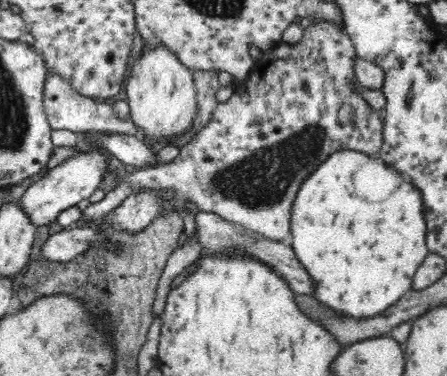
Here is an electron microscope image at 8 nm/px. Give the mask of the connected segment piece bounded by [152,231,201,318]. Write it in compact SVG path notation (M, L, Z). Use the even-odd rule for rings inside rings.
M196 231L195 236L187 238L186 243L182 247L176 248L170 255L166 263L166 268L164 268L164 272L160 275L160 280L158 280L158 286L156 287L156 298L154 299L154 304L152 304L153 318L163 314L168 294L172 292L170 286L172 280L179 275L185 267L196 262L201 256L201 247Z

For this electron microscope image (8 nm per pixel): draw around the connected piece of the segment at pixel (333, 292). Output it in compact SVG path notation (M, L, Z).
M338 150L330 154L298 188L290 224L291 237L287 242L294 249L296 259L316 282L316 300L336 314L370 318L384 312L406 295L418 266L429 256L422 193L378 155L355 150Z

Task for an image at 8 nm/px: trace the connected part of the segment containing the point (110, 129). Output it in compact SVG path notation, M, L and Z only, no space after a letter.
M48 74L44 83L43 105L45 113L52 129L68 129L72 132L92 132L116 134L124 133L138 137L145 142L145 132L132 122L132 119L120 119L109 102L95 100L84 96L72 88L68 81L59 74Z

